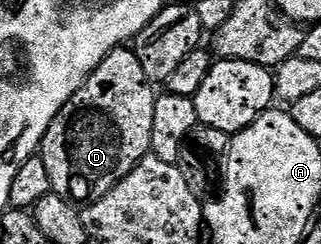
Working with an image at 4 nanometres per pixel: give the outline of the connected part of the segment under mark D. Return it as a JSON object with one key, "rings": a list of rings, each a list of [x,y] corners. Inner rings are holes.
{"rings":[[[123,46],[108,55],[70,97],[67,105],[59,109],[41,138],[39,158],[47,165],[47,173],[51,176],[52,194],[74,205],[88,205],[105,196],[118,179],[127,177],[127,173],[151,152],[151,124],[155,118],[156,100],[154,84],[147,73],[143,73],[143,65],[139,65],[139,57],[132,49]]]}

